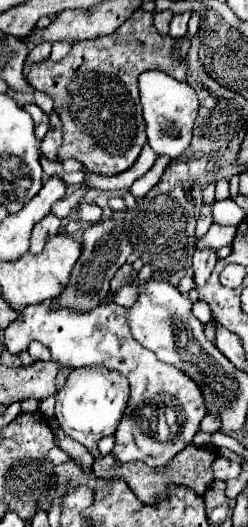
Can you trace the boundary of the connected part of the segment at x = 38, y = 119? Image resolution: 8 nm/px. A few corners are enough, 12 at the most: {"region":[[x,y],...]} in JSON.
{"region":[[34,103],[24,109],[32,115],[36,125],[36,137],[42,139],[48,131],[48,115]]}

